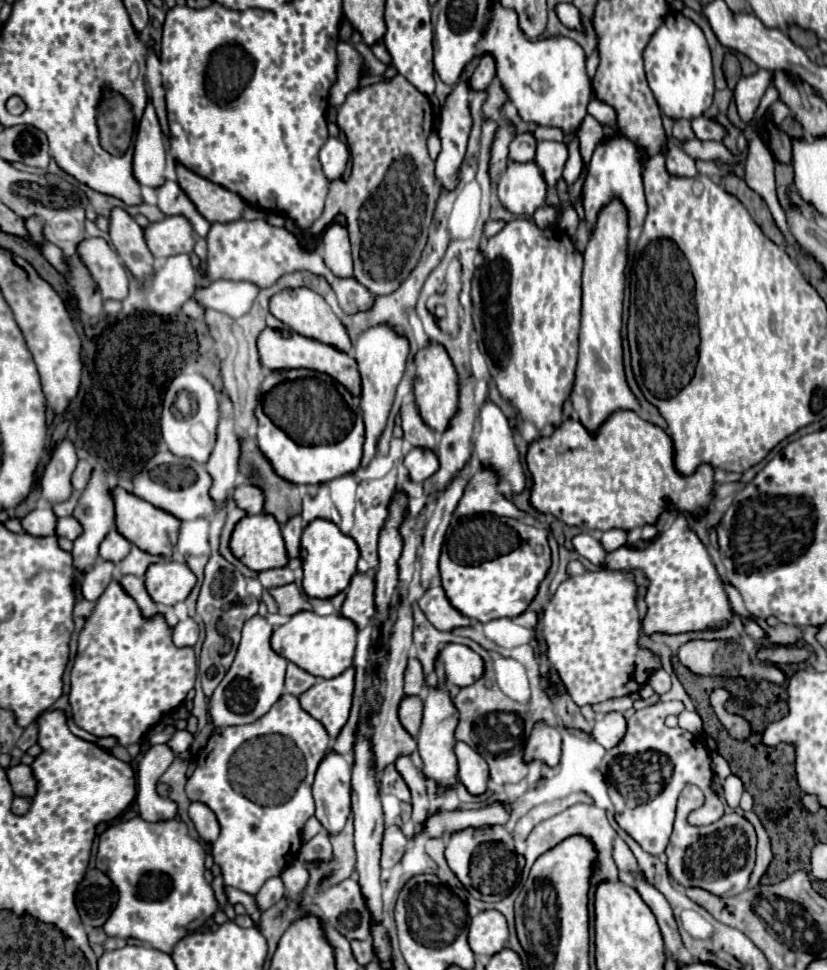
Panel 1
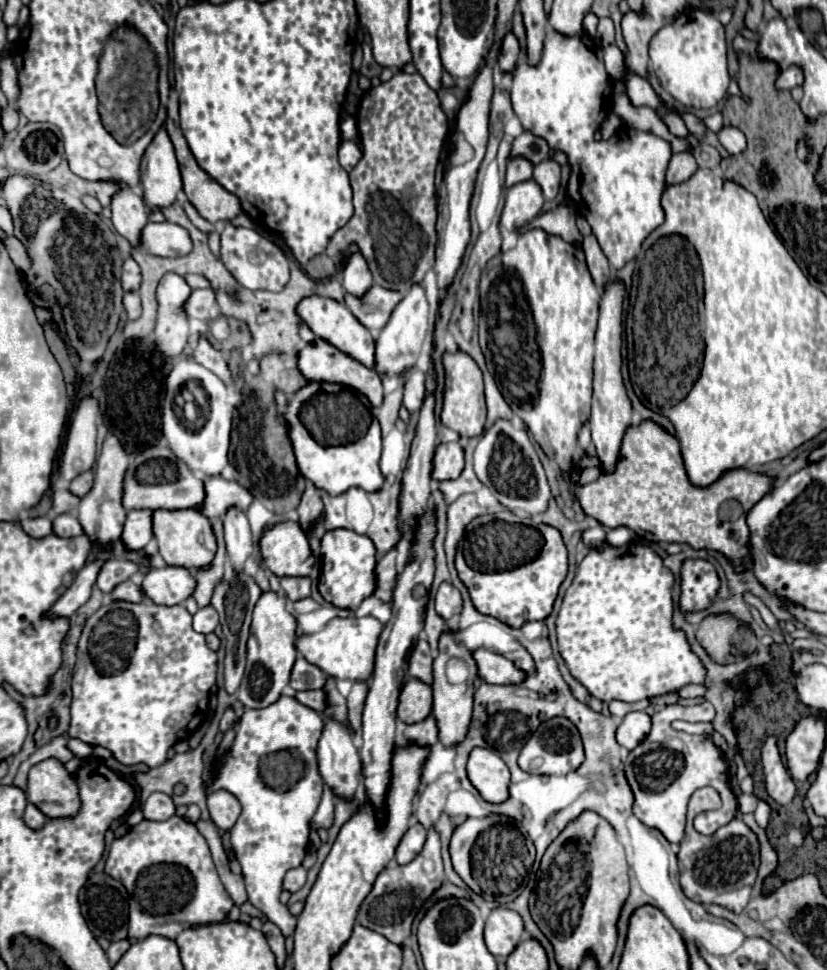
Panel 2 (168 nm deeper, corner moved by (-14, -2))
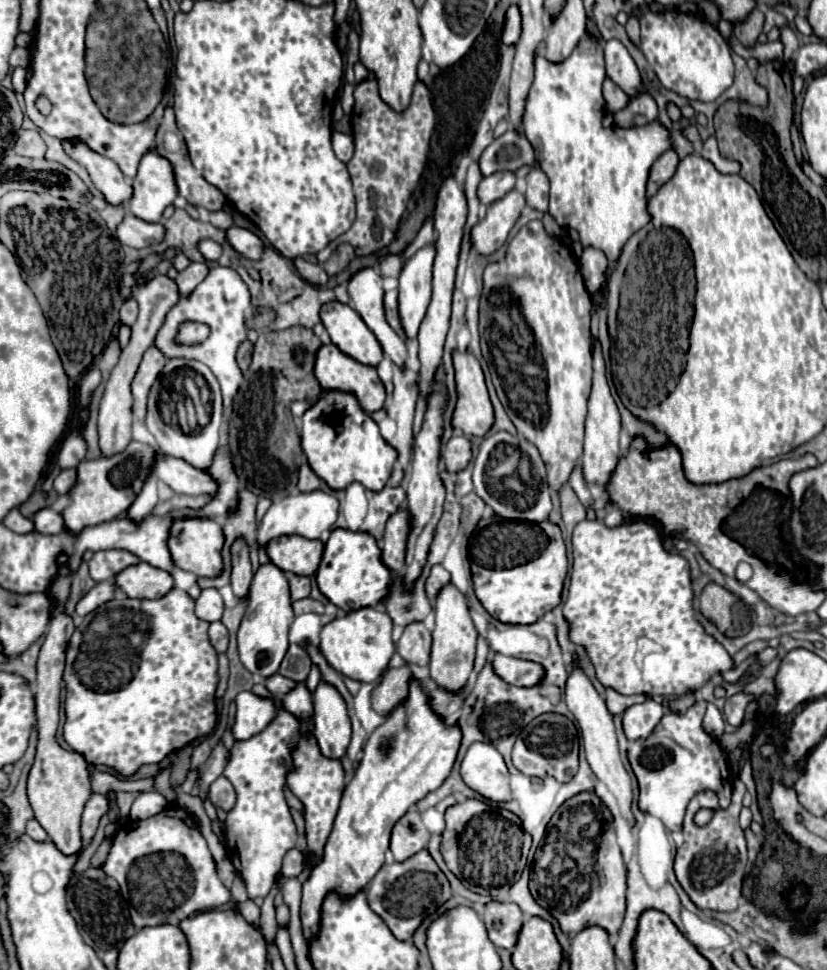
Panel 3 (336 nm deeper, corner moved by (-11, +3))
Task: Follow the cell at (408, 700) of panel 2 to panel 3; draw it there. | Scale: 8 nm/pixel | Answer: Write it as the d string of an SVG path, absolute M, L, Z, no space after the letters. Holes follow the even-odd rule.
M409 667L389 669L387 675L375 685L371 695L371 705L379 715L389 715L407 697L407 687L413 679Z

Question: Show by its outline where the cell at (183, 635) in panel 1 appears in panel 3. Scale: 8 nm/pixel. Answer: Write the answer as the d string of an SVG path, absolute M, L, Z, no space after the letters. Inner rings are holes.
M203 589L195 601L195 615L203 621L219 621L223 613L223 599L217 589Z

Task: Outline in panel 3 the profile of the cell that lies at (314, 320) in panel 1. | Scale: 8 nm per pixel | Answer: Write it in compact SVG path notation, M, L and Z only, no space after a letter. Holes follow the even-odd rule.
M325 303L319 313L331 341L349 357L363 365L377 365L383 359L383 351L375 335L363 323L357 311L345 303Z

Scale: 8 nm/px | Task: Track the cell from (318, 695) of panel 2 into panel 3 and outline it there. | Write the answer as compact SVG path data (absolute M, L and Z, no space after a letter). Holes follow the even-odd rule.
M273 675L267 679L267 689L275 695L275 697L281 697L281 695L287 695L287 691L291 691L291 687L295 687L295 681L283 677L283 675Z

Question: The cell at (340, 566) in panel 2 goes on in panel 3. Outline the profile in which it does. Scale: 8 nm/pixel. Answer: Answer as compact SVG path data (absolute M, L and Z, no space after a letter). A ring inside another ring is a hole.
M349 529L331 531L317 569L317 585L333 605L347 613L361 607L375 607L385 599L389 583L391 571L381 563L381 549L371 535Z

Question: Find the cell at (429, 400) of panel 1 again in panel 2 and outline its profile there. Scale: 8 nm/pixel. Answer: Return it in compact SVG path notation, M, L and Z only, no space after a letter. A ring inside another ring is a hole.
M444 354L446 368L446 388L444 388L444 408L442 408L442 424L460 436L480 436L484 432L486 422L486 402L484 402L484 384L482 372L478 364L466 354Z

